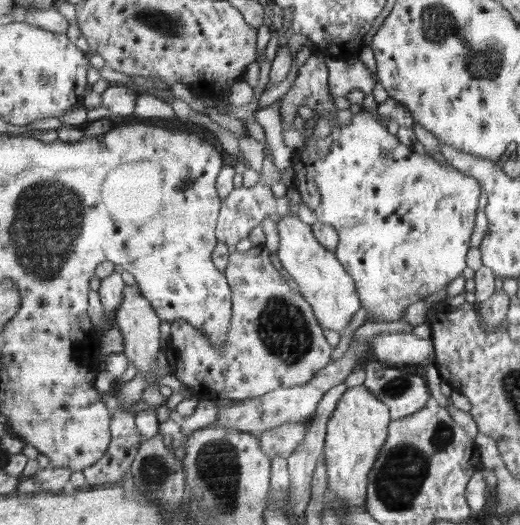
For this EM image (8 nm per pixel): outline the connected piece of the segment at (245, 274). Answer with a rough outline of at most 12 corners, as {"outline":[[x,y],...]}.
{"outline":[[265,245],[233,250],[223,348],[162,351],[204,403],[309,384],[334,350]]}

